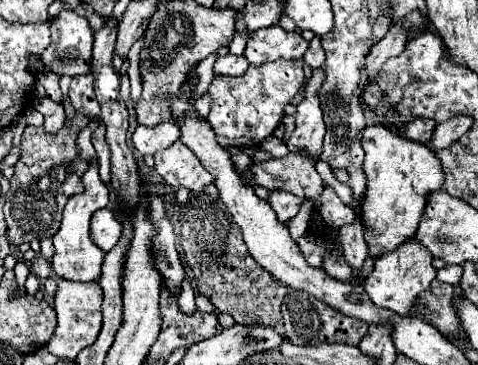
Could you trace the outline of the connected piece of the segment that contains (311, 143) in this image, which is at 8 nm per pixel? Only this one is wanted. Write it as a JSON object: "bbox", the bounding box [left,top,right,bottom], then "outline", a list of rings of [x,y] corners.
{"bbox":[286,68,326,158],"outline":[[[324,68],[312,70],[312,78],[304,86],[304,100],[298,104],[296,128],[286,142],[290,152],[304,150],[316,158],[322,152],[324,122],[322,122],[322,108],[320,108],[318,90],[322,88],[324,78],[326,78]]]}

